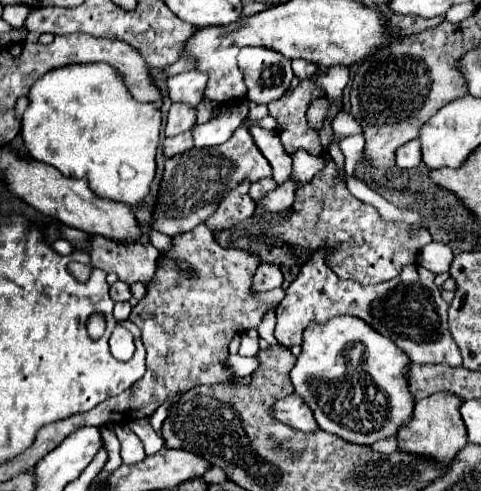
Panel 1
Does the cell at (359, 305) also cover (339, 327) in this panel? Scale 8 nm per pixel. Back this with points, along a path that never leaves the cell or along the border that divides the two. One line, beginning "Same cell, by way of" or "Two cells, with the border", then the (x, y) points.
Two cells, with the border (312, 323), (324, 325), (331, 321), (332, 318), (350, 315), (364, 320), (366, 324), (375, 329)

